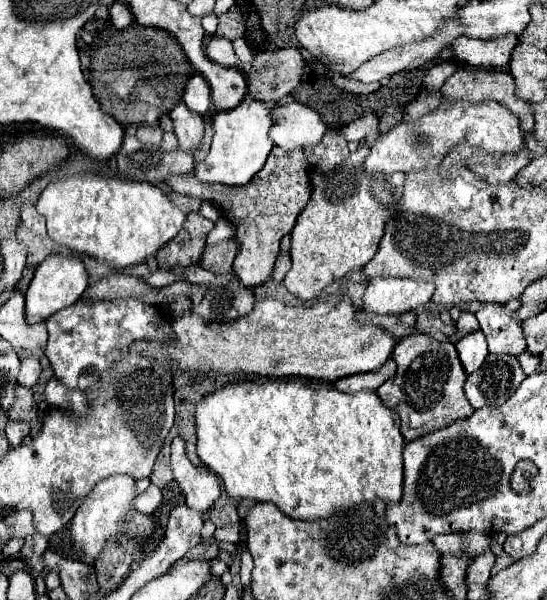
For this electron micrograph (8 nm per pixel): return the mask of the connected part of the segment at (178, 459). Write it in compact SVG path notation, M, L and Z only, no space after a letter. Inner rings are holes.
M173 438L171 444L171 468L173 476L185 492L187 504L195 510L207 512L219 498L221 486L217 474L207 470L205 466L195 466L185 454L185 440Z

